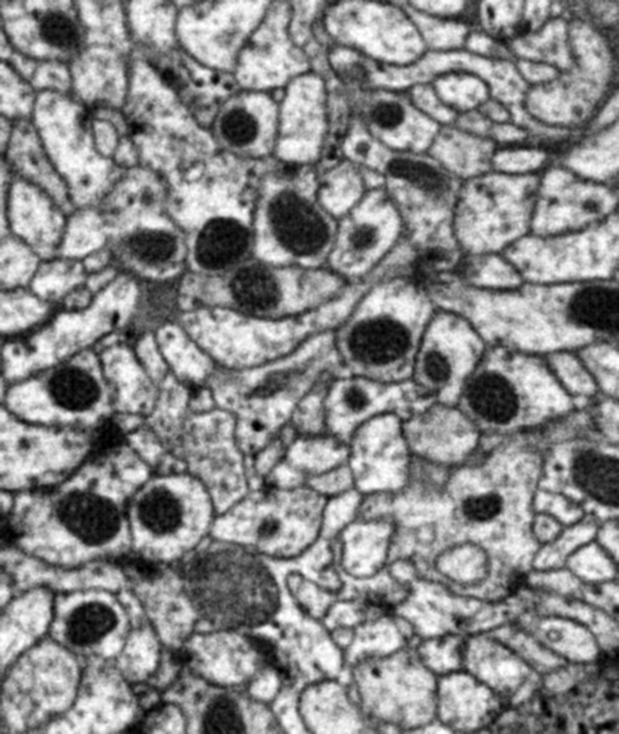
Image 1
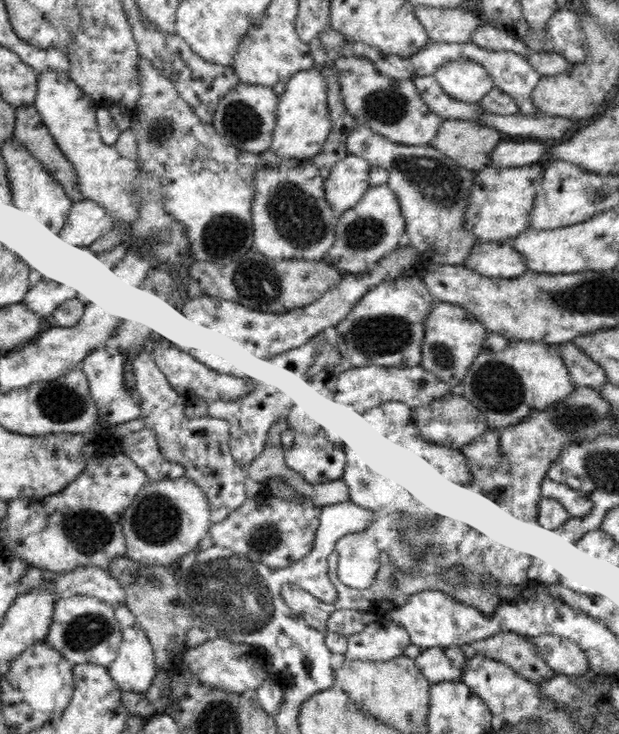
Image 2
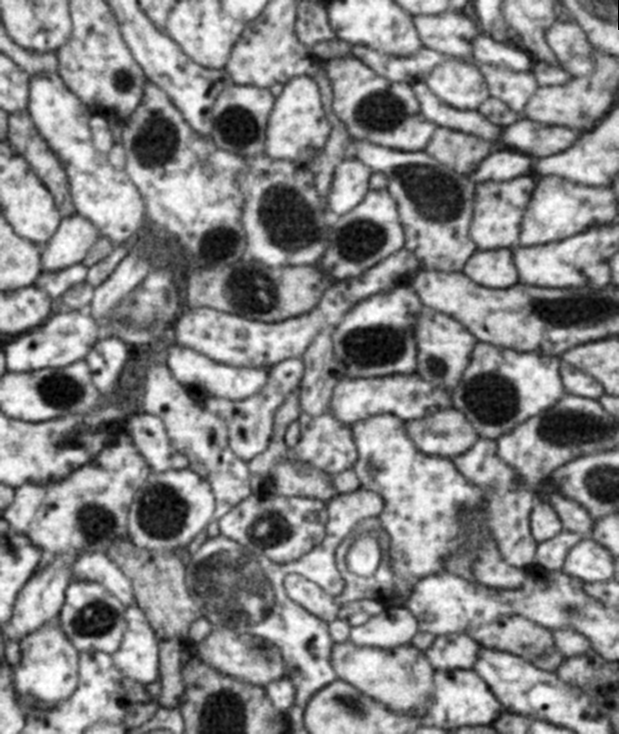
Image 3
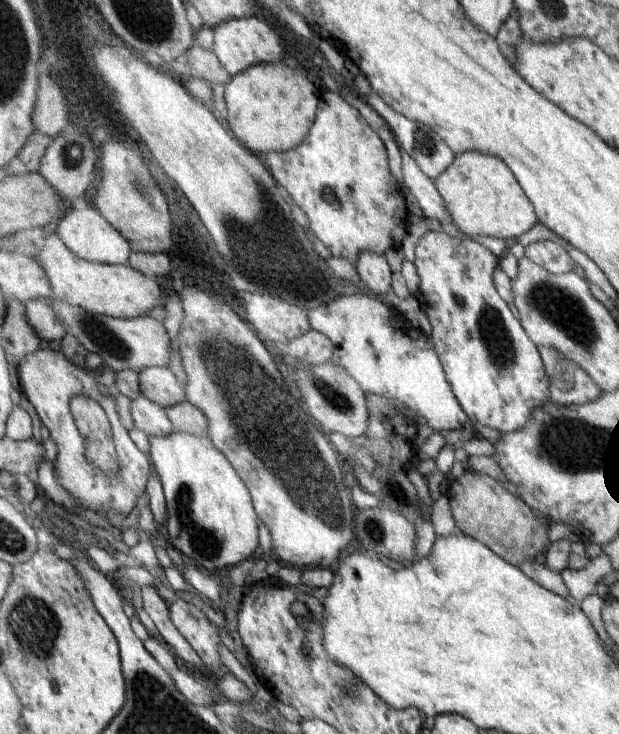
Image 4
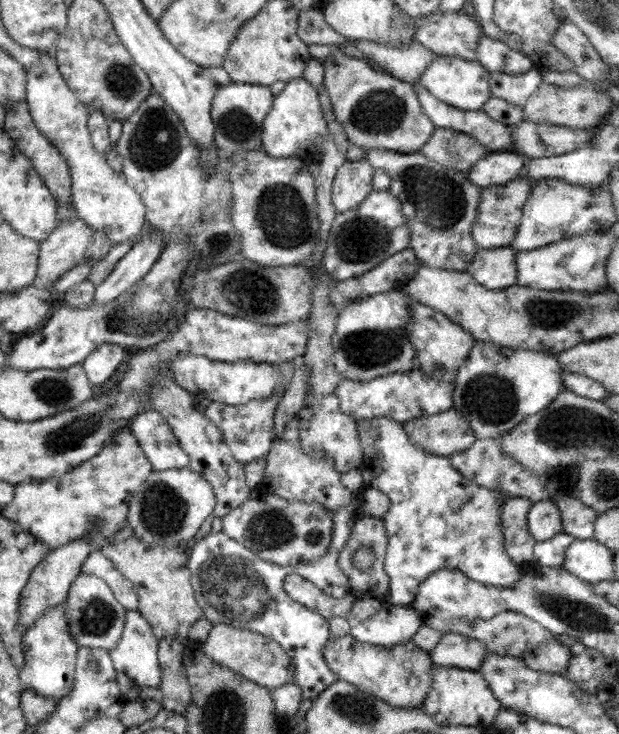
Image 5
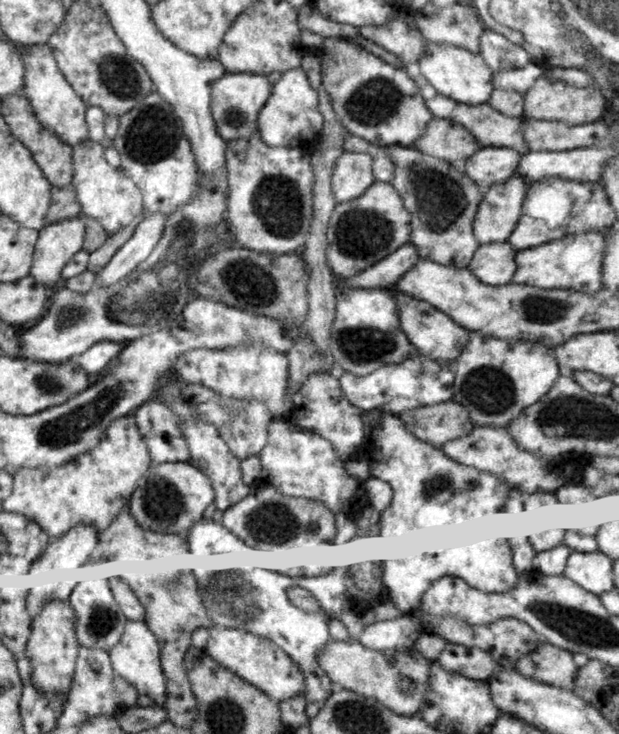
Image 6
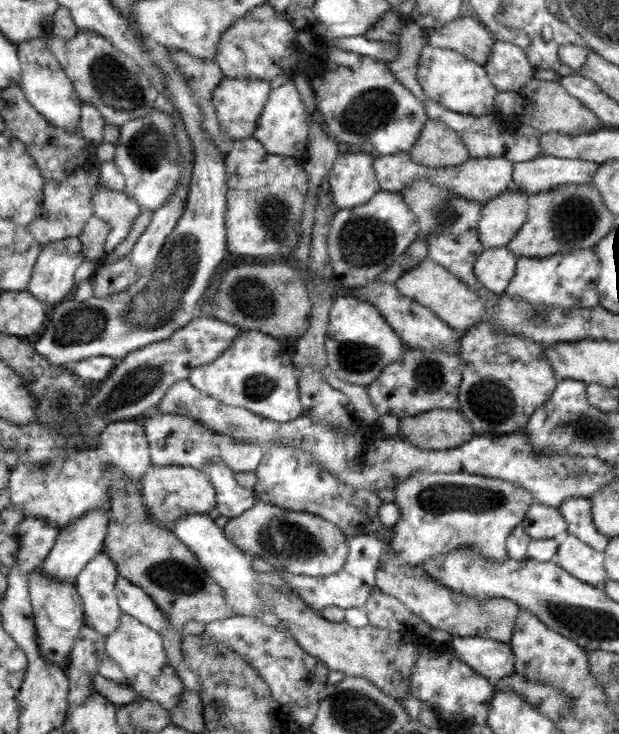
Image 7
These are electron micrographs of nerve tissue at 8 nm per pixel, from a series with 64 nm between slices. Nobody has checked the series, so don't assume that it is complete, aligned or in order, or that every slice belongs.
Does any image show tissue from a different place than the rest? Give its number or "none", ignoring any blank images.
4

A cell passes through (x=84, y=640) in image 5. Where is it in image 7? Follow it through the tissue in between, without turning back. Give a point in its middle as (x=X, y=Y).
(x=95, y=584)

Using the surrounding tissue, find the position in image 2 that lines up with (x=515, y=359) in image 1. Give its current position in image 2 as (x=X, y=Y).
(x=521, y=348)

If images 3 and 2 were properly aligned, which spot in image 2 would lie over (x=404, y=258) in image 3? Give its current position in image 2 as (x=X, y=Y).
(x=407, y=252)

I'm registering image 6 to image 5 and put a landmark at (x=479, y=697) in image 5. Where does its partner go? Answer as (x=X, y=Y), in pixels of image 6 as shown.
(x=480, y=707)

